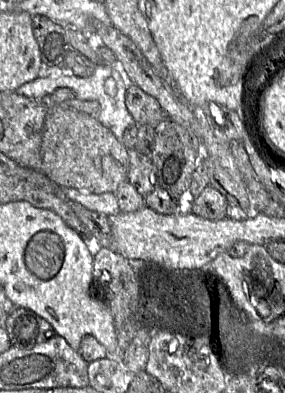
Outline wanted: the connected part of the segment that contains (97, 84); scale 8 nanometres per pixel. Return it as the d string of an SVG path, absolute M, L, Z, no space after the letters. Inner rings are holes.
M97 64L93 74L87 78L75 76L69 72L62 75L48 75L37 77L17 88L16 93L37 100L50 95L58 88L70 88L74 91L75 98L79 100L97 101L100 109L97 120L108 128L118 141L122 143L124 130L135 123L125 105L125 93L129 86L124 71L118 65Z

